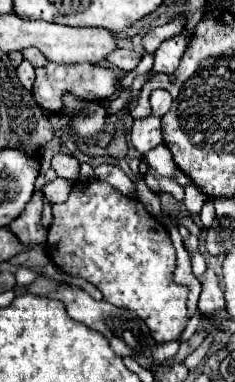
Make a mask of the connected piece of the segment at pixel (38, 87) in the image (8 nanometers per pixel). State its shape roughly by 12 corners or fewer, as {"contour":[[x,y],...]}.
{"contour":[[49,64],[37,70],[33,96],[45,114],[63,94],[101,100],[117,76],[93,64]]}

